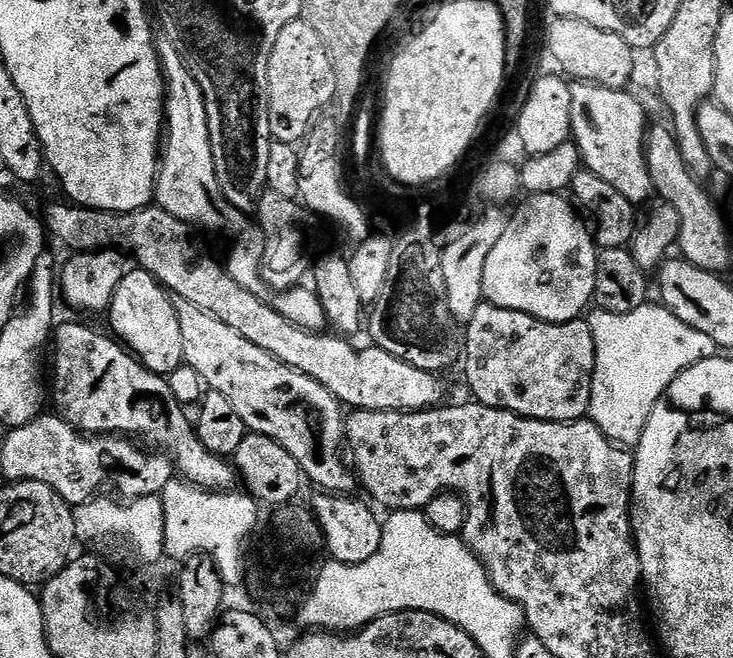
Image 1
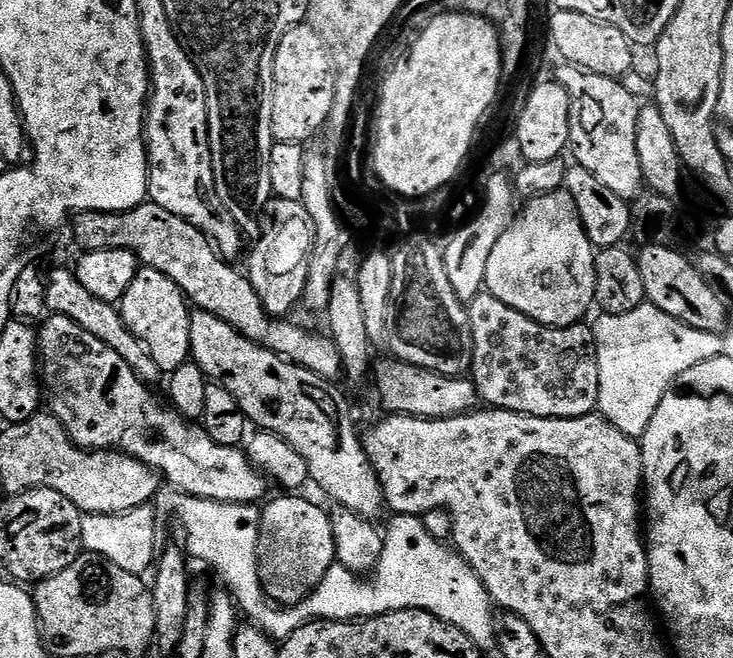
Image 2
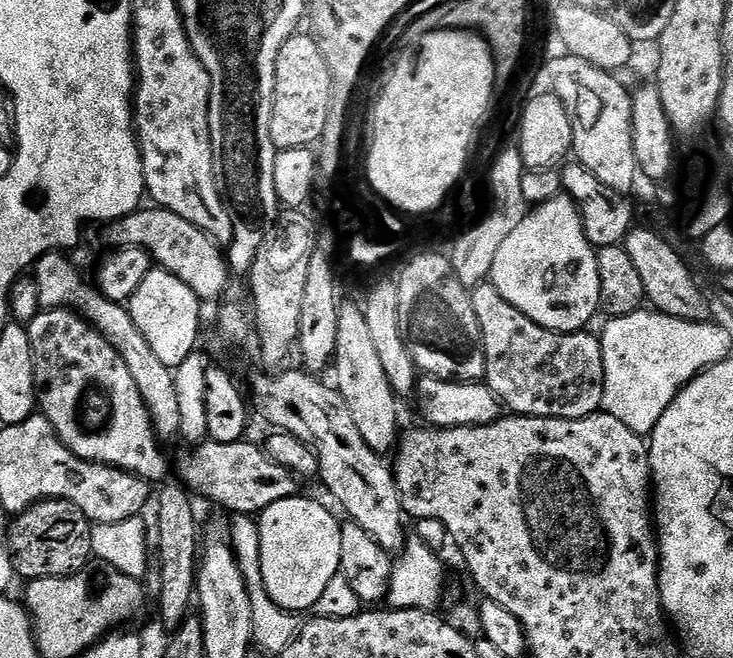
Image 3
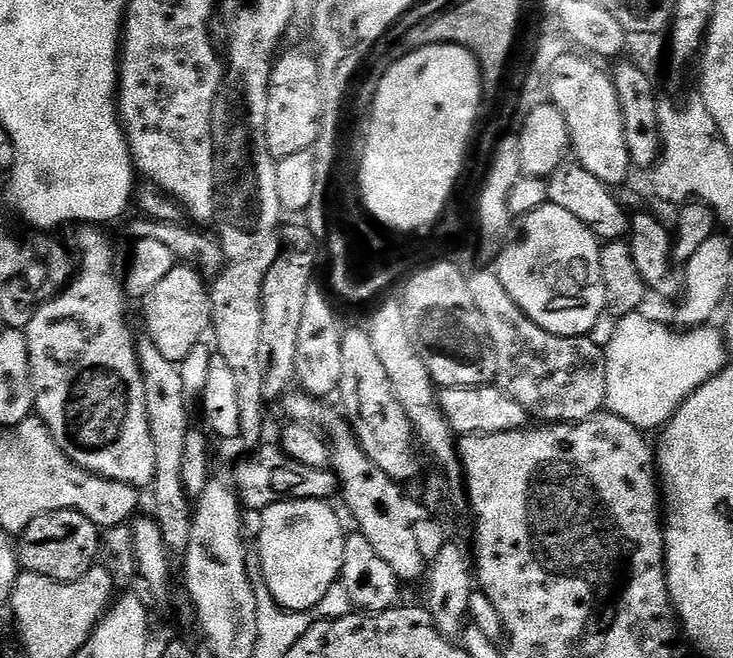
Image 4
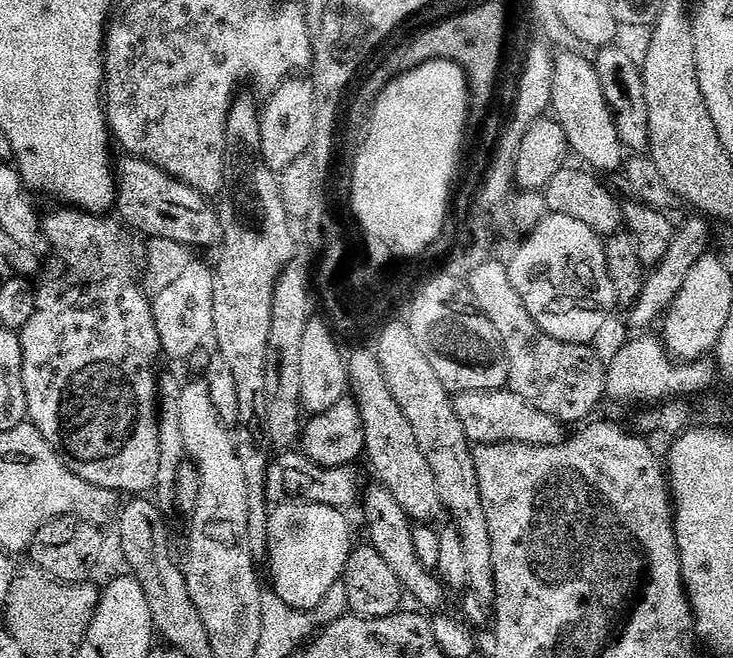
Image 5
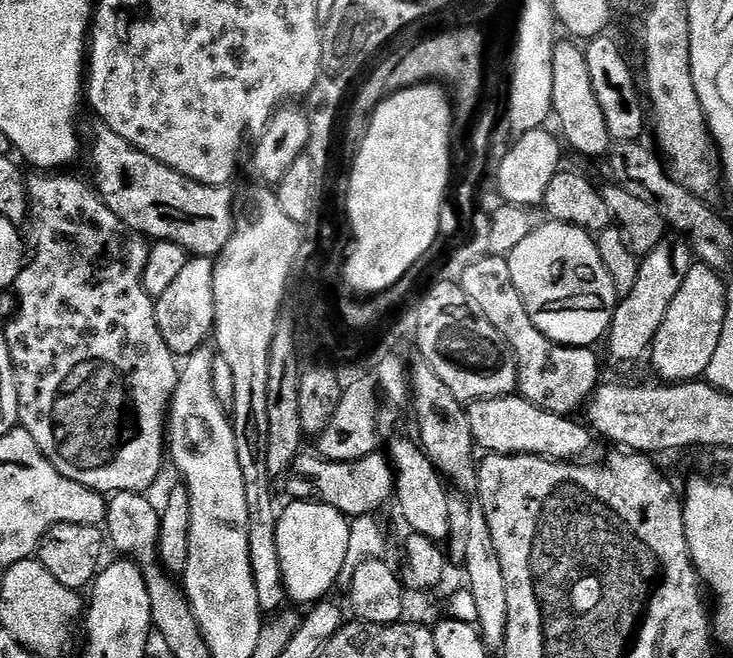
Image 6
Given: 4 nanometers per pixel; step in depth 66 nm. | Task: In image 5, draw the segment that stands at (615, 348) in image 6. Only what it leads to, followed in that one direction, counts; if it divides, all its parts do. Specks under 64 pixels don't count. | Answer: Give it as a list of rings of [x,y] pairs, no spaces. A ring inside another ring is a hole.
[[[692,214],[692,217],[685,222],[684,225],[677,227],[672,234],[672,241],[668,247],[668,252],[662,258],[662,262],[658,262],[647,273],[644,285],[642,286],[642,294],[638,294],[638,298],[630,306],[632,312],[628,316],[628,320],[634,327],[640,328],[636,330],[648,330],[652,323],[659,321],[664,313],[671,308],[674,298],[678,298],[678,290],[682,290],[682,281],[686,279],[686,273],[694,266],[694,262],[698,262],[709,251],[708,243],[713,243],[713,225],[709,223],[703,215]]]

